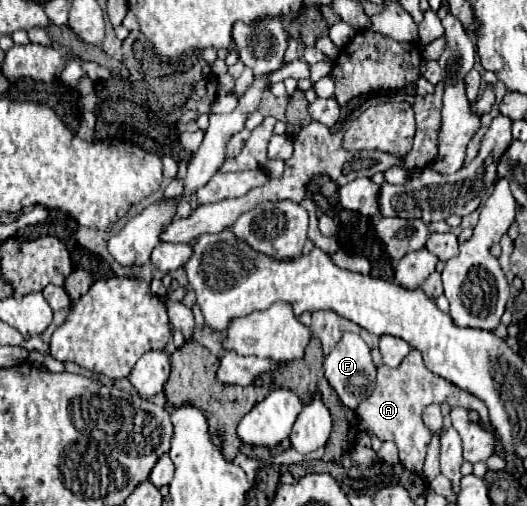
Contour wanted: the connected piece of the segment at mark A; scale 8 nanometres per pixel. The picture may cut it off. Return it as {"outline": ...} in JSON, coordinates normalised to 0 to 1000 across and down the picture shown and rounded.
{"outline":[[[778,692],[778,700],[751,727],[736,727],[736,723],[717,727],[713,771],[691,798],[683,798],[676,806],[676,822],[683,826],[687,850],[710,854],[721,870],[744,870],[759,889],[759,913],[774,929],[801,937],[808,885],[812,885],[816,866],[820,866],[816,850],[801,834],[801,810],[824,794],[846,794],[854,802],[877,802],[888,810],[903,810],[915,826],[918,846],[930,850],[930,826],[926,826],[922,798],[915,791],[903,791],[903,783],[865,767],[850,751],[820,739],[805,723],[805,711],[801,711],[793,692]]]}

